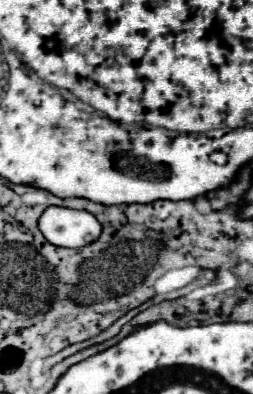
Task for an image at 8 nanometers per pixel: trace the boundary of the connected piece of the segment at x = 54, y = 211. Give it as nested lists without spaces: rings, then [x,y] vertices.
[[[50,206],[38,220],[40,232],[54,246],[82,248],[98,240],[102,226],[100,222],[84,210],[70,210],[60,206]]]

